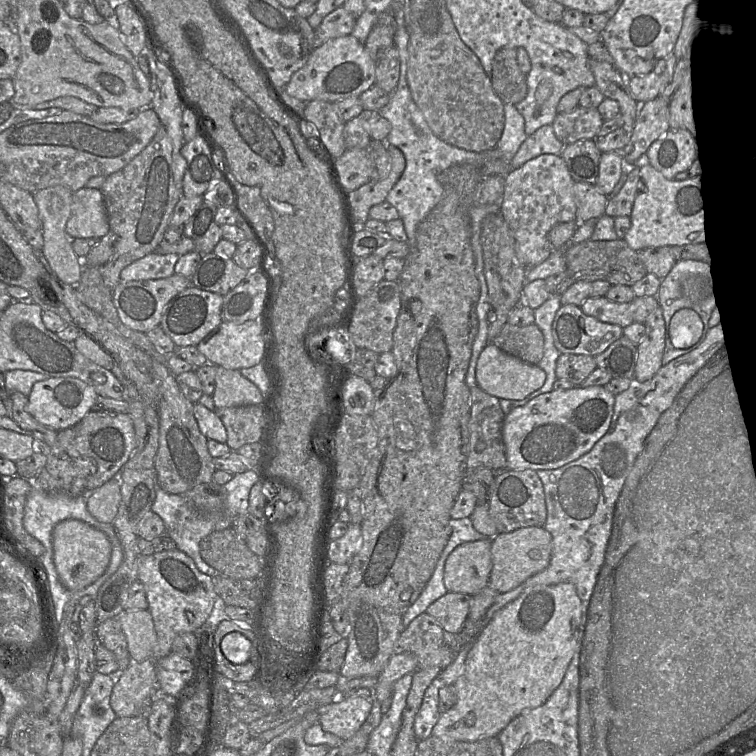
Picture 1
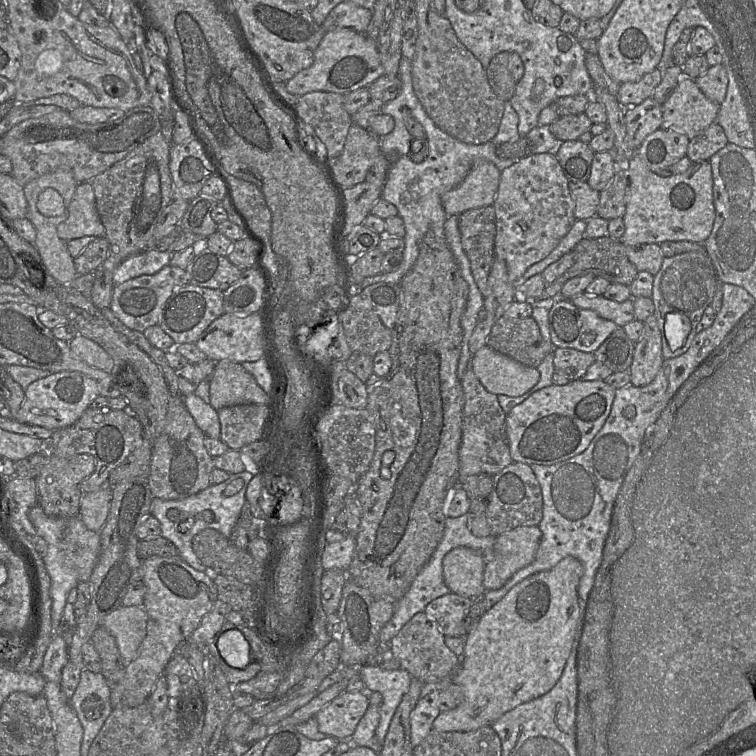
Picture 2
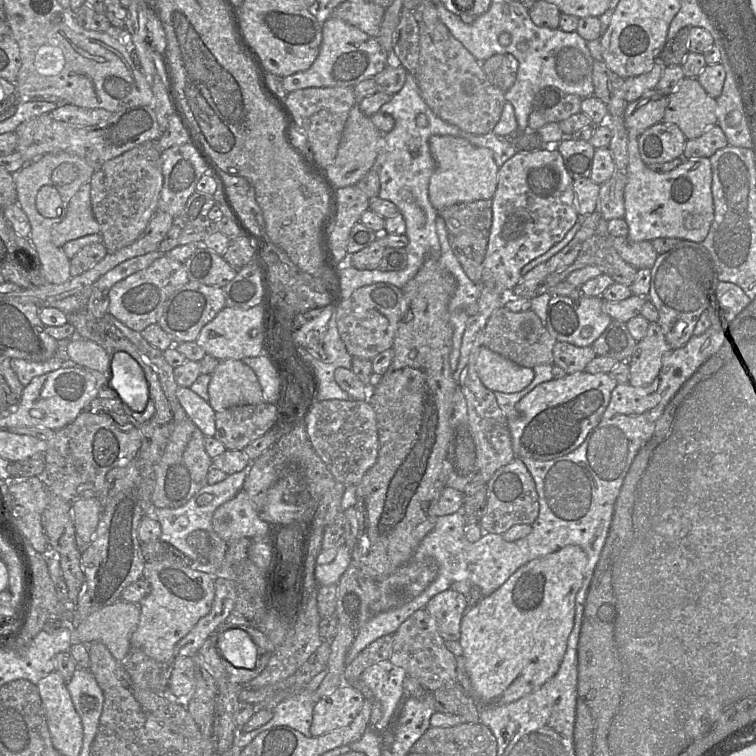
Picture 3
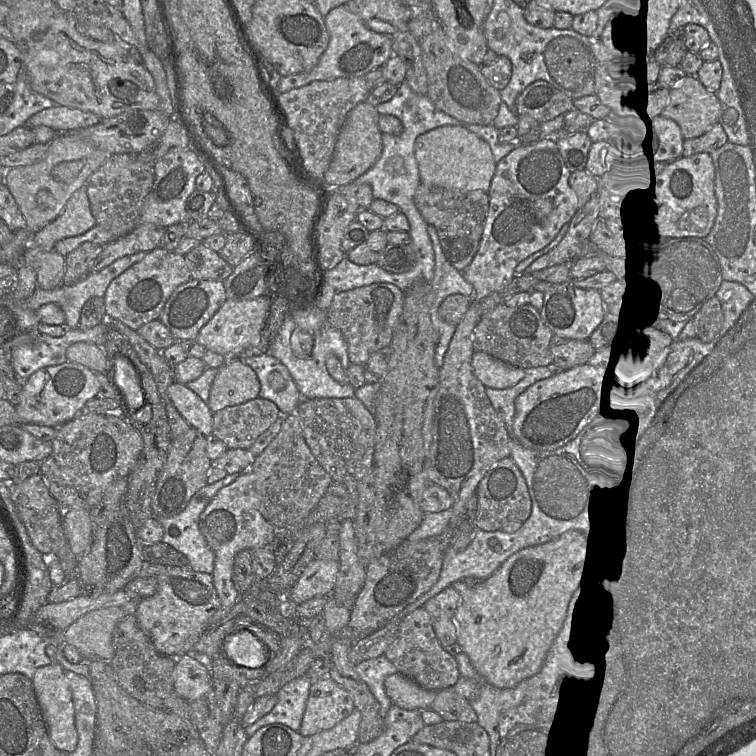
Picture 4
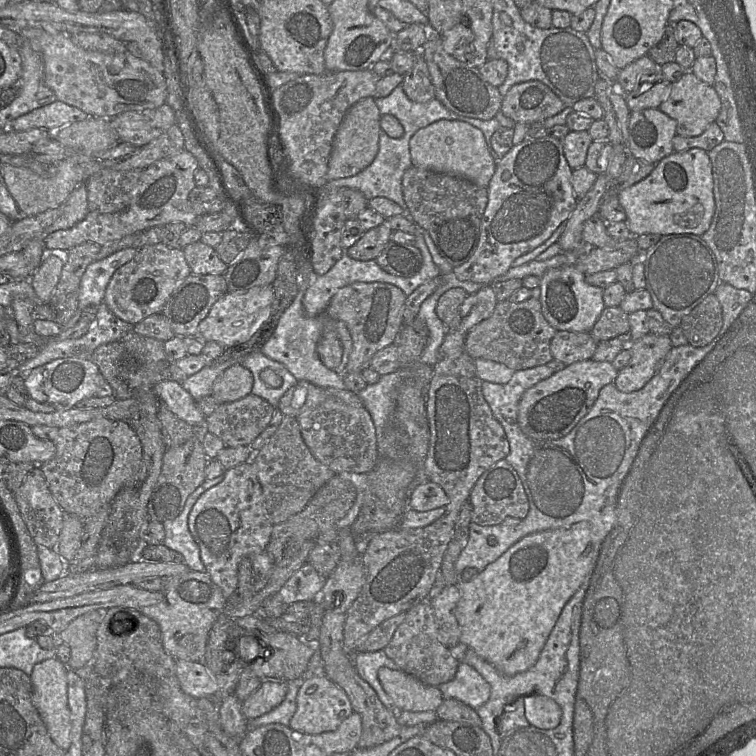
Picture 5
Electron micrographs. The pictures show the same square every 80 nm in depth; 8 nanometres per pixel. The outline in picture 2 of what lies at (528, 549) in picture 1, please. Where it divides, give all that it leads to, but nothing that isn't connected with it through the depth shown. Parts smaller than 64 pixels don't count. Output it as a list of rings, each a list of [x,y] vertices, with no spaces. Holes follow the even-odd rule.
[[[518,526],[496,536],[491,559],[484,570],[484,588],[500,589],[517,571],[531,564],[541,537],[538,526]]]

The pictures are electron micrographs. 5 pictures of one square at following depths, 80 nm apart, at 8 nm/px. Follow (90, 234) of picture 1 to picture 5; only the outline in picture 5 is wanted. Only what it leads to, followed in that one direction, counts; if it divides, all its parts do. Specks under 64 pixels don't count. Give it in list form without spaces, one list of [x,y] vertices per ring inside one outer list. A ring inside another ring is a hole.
[[[86,183],[76,187],[59,207],[59,216],[46,229],[46,234],[73,227],[89,213]]]

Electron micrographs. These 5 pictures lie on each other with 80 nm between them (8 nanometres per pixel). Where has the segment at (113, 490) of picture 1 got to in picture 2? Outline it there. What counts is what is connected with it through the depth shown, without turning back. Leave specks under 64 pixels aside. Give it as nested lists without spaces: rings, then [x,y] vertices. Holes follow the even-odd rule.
[[[107,483],[96,491],[83,494],[78,516],[88,530],[99,532],[104,526],[112,497],[112,488],[107,487]]]

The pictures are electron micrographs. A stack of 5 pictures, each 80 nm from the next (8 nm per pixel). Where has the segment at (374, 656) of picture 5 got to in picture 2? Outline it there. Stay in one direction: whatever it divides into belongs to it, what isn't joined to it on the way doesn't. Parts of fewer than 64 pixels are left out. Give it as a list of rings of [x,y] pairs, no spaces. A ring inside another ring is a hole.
[[[340,664],[335,672],[322,680],[316,695],[338,681],[350,680],[354,675],[361,677],[367,692],[379,692],[382,695],[380,720],[375,732],[379,744],[382,745],[395,711],[410,688],[412,676],[404,669],[386,670],[379,665],[344,667]]]

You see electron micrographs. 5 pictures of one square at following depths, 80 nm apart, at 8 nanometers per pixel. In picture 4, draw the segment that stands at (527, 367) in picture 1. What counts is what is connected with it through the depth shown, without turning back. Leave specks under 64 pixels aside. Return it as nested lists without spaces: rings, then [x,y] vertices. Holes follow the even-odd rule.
[[[474,352],[472,367],[475,376],[485,387],[505,389],[516,385],[524,376],[525,370],[502,362],[485,352]]]

